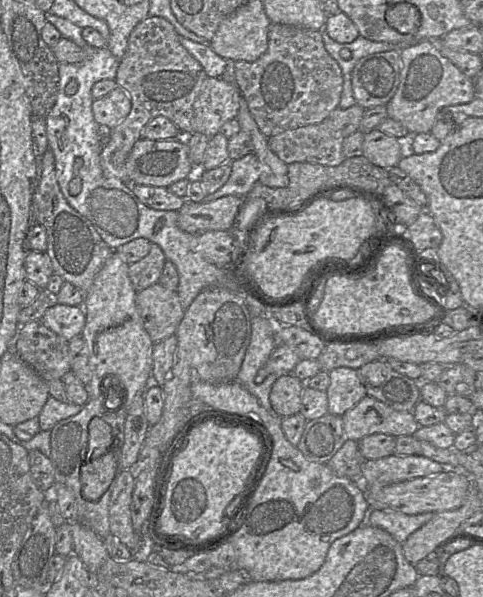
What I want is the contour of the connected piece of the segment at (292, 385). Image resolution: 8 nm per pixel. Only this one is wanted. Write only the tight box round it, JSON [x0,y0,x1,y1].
[270,373,305,417]

